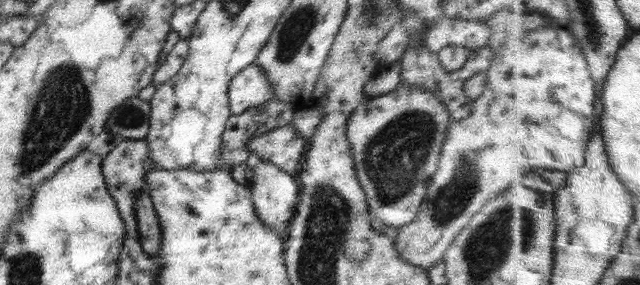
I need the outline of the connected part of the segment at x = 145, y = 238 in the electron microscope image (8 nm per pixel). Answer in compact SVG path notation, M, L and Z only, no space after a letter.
M147 192L137 195L134 206L135 216L140 234L140 243L146 254L156 257L159 252L162 232L159 219L155 212L153 201Z

